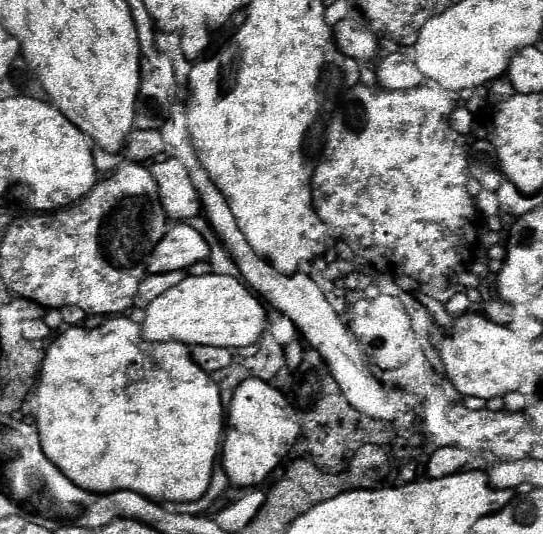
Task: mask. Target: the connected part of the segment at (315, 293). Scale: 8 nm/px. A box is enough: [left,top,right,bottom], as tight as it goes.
[184,159,396,421]

